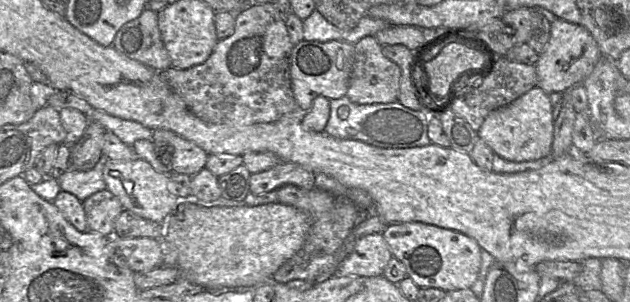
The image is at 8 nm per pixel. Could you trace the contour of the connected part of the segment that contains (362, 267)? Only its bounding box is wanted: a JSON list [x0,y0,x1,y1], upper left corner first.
[335,233,392,276]

